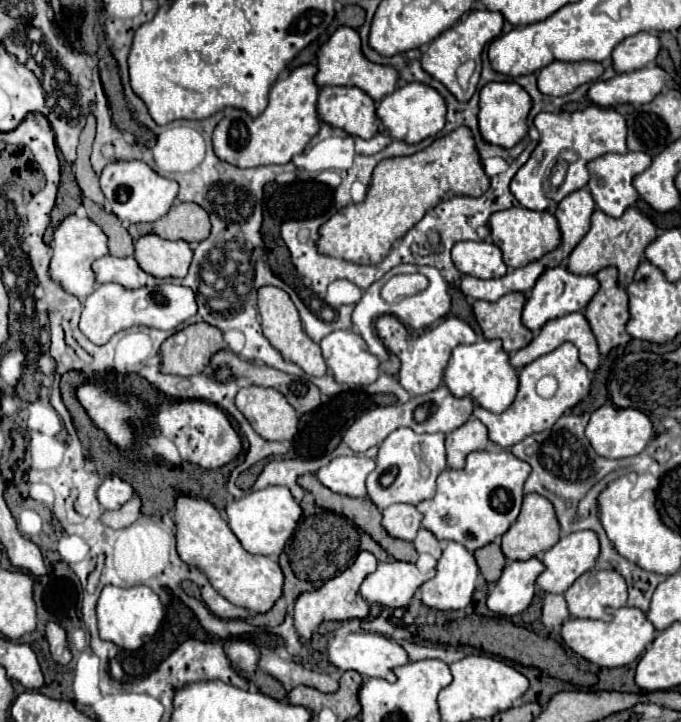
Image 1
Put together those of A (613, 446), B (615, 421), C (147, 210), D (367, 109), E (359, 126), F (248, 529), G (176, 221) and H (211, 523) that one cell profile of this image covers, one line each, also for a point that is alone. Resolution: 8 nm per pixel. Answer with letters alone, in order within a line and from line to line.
A B
C
D E
F
G
H

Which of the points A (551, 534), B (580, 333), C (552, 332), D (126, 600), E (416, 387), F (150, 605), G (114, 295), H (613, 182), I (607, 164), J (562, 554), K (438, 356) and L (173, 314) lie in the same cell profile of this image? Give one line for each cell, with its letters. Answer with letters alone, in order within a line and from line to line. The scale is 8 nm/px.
A
B C
D F
E K
G L
H I
J

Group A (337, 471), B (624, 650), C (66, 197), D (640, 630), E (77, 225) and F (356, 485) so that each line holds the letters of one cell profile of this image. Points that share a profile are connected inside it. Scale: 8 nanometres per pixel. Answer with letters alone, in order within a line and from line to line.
A F
B D
C
E

